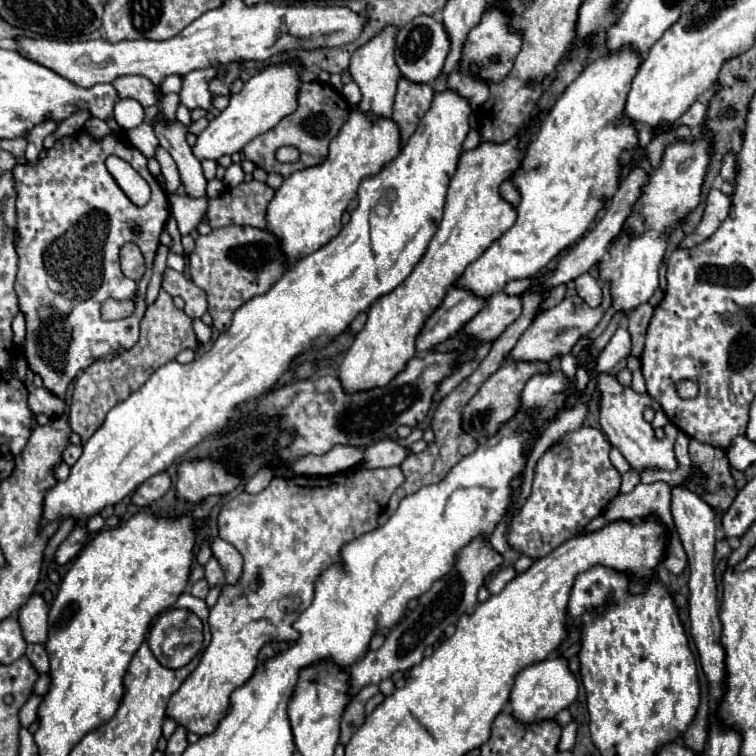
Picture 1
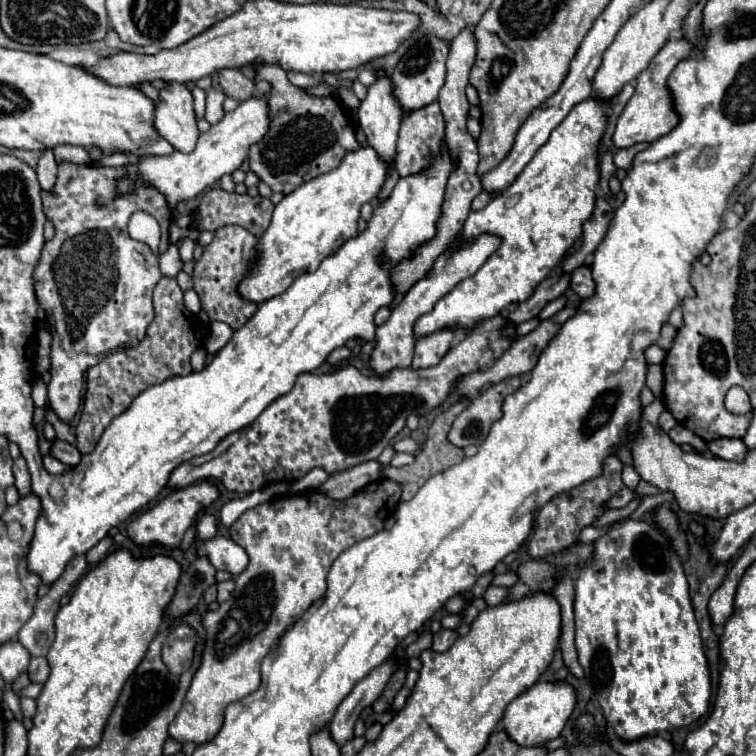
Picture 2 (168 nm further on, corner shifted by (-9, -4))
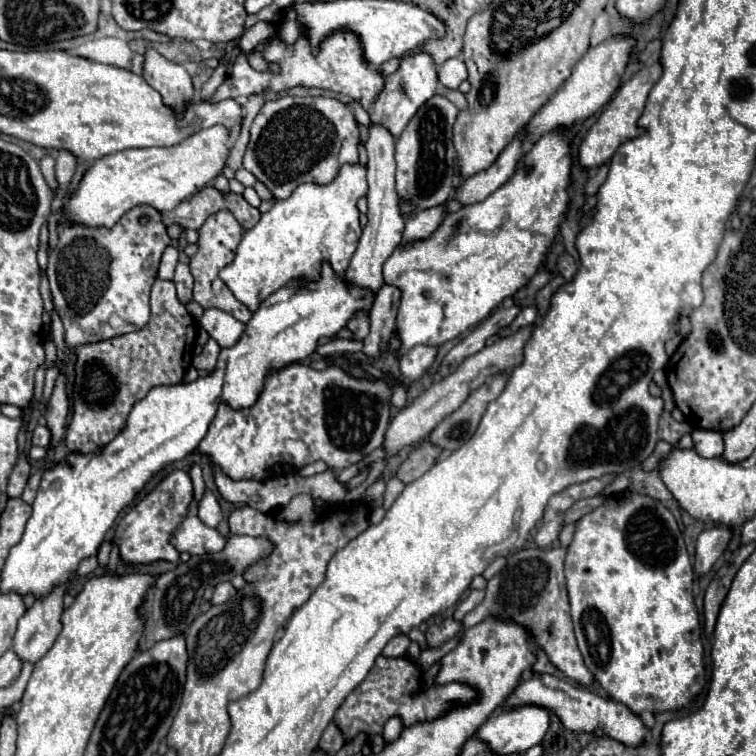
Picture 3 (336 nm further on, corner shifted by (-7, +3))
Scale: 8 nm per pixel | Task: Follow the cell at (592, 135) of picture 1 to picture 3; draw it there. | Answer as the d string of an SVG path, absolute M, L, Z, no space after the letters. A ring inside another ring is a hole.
M556 127L532 145L532 149L522 157L514 177L488 199L474 205L464 205L456 213L450 213L430 239L416 241L408 247L398 247L388 257L384 263L384 281L402 289L396 321L402 347L396 355L402 355L414 345L442 345L450 339L456 339L466 329L484 321L506 297L514 297L530 283L566 219L570 203L568 189L572 185L570 173L572 155L566 127ZM422 291L428 291L430 297L422 299Z

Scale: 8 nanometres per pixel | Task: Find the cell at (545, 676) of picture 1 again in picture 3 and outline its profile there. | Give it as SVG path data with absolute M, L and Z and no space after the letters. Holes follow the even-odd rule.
M538 705L510 707L510 709L500 709L496 715L492 715L478 729L478 739L486 741L494 753L524 753L526 749L538 745L544 739L548 727L550 727L550 711L546 707Z

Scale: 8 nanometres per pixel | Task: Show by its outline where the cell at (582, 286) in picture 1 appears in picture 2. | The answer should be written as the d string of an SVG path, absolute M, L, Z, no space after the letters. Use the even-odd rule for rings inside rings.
M580 266L572 272L570 276L570 288L580 296L580 298L588 298L590 294L594 294L594 280L590 278L590 270L588 266Z

